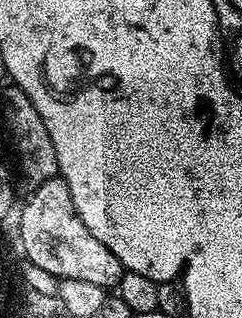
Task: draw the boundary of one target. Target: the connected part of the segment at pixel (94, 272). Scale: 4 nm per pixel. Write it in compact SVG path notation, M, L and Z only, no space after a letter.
M56 175L38 182L32 189L35 190L31 198L24 203L23 210L22 205L18 210L22 256L60 280L81 279L105 291L114 290L125 272L123 264L117 255L113 255L113 251L109 251L109 247L105 247L105 243L101 243L101 239L93 236L93 231L89 231L85 223L81 223L65 179Z

